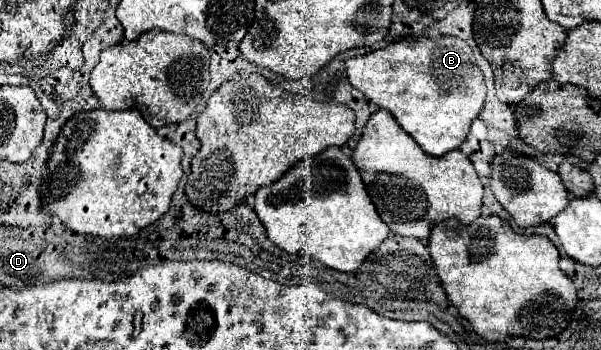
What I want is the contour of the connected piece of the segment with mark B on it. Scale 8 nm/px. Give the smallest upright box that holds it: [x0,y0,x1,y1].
[346,35,486,157]

